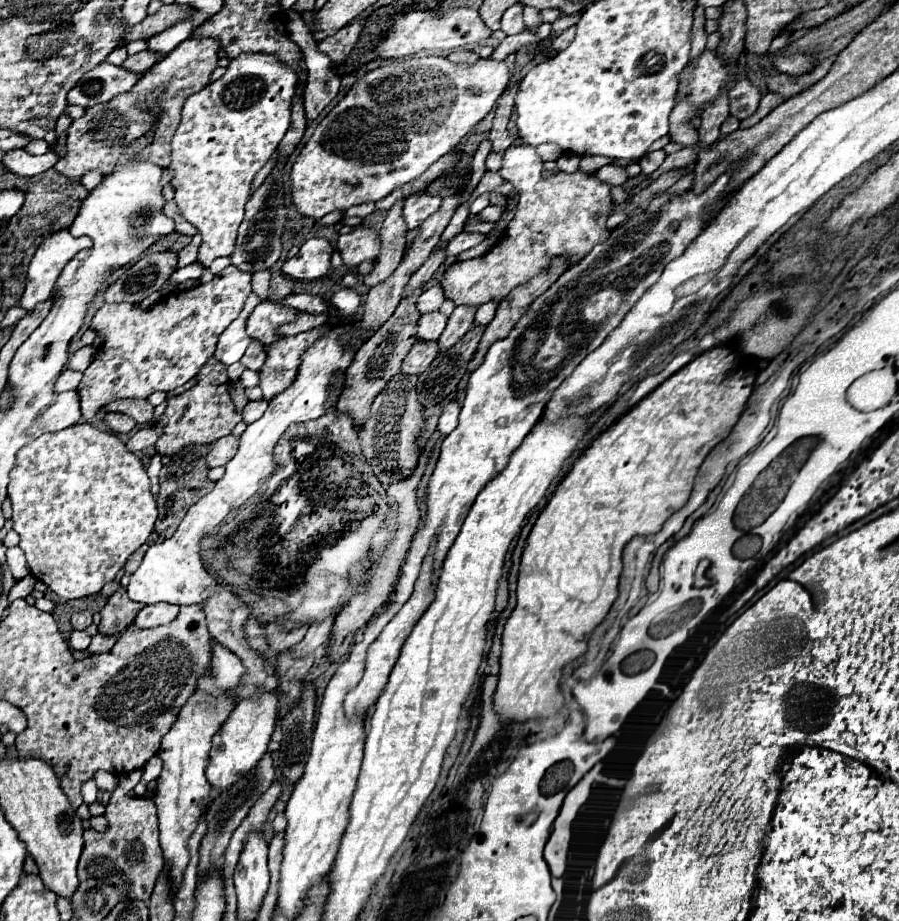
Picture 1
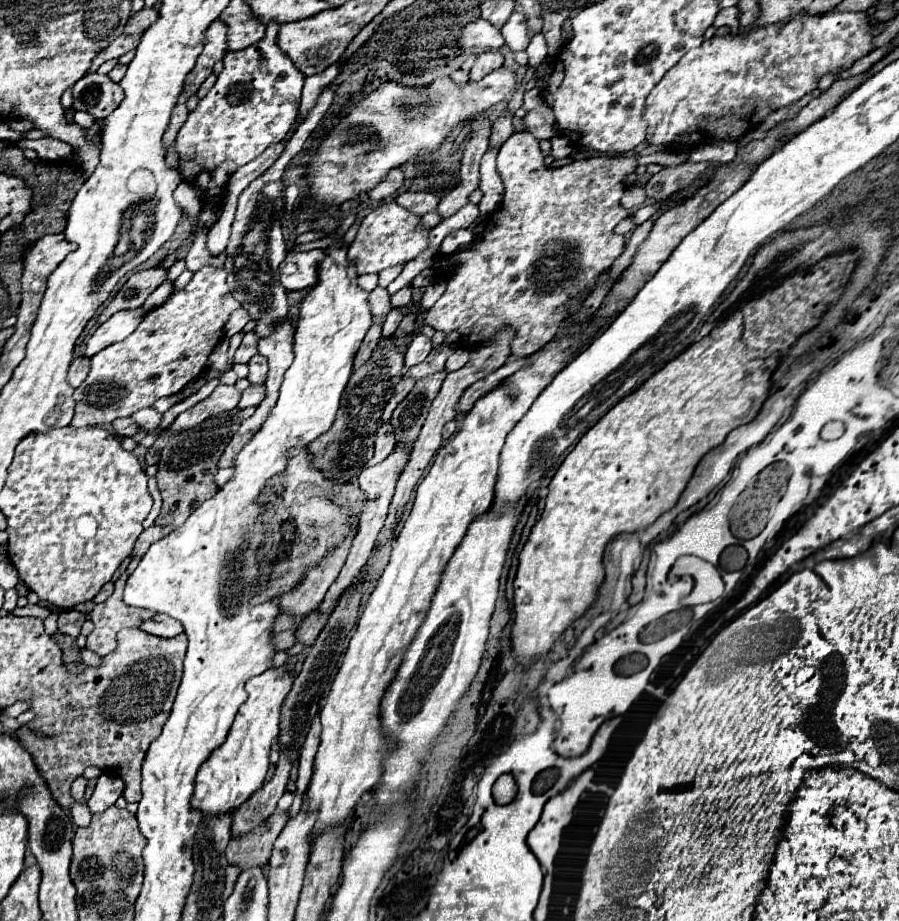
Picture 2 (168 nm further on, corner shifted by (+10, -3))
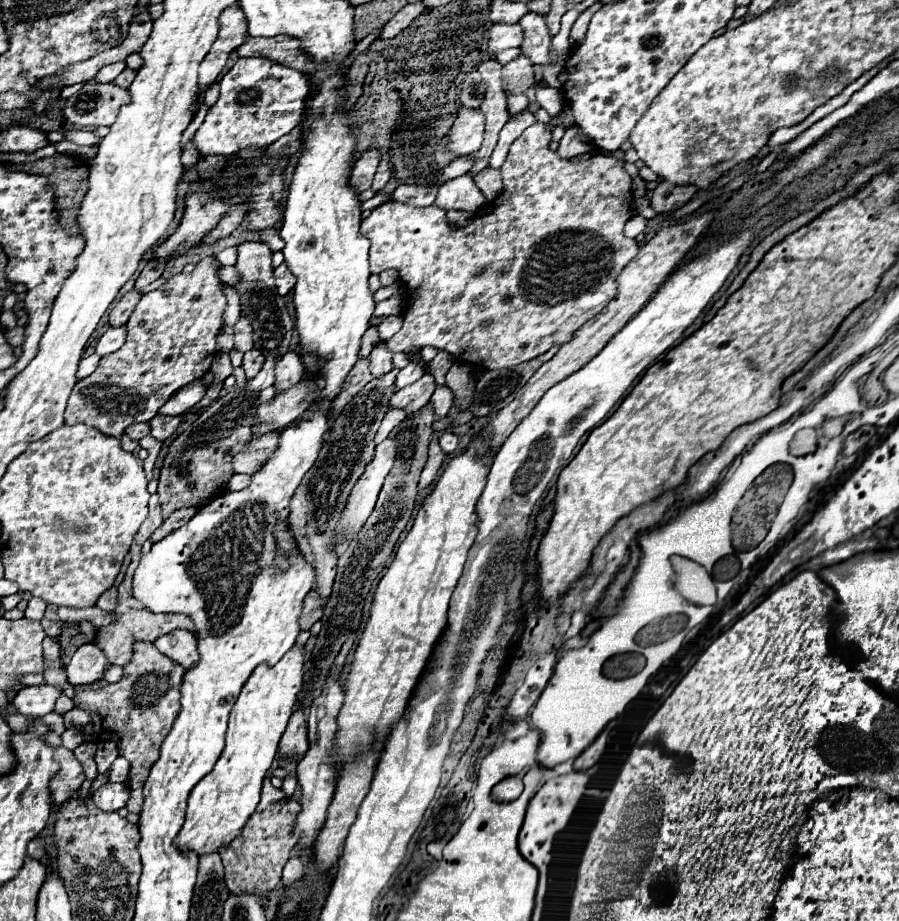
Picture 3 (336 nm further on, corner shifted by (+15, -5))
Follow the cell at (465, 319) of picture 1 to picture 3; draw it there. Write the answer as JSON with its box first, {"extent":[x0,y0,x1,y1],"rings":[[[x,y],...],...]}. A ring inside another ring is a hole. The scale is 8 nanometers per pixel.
{"extent":[390,375,436,415],"rings":[[[424,375],[420,381],[396,391],[390,399],[390,409],[404,409],[408,415],[416,413],[430,401],[434,389],[436,389],[434,377]]]}

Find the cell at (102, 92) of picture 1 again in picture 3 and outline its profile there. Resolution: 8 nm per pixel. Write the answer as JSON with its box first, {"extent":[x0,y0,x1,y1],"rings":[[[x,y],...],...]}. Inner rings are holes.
{"extent":[62,81,130,127],"rings":[[[88,81],[84,89],[66,99],[62,113],[72,125],[80,127],[112,125],[118,109],[126,103],[130,103],[130,93],[126,89],[114,83],[100,85],[96,81]]]}

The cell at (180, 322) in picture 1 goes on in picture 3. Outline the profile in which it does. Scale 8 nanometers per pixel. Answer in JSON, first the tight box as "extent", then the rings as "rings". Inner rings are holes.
{"extent":[64,257,226,437],"rings":[[[206,257],[196,265],[196,269],[192,273],[172,275],[170,279],[166,279],[162,289],[142,295],[140,303],[136,305],[134,313],[130,315],[130,319],[126,323],[126,333],[128,333],[126,343],[116,353],[102,357],[98,369],[74,385],[72,395],[68,399],[66,413],[64,413],[64,425],[84,423],[84,425],[100,429],[104,435],[120,437],[120,435],[124,435],[124,429],[128,425],[140,423],[140,421],[150,421],[158,413],[158,409],[180,387],[184,387],[186,383],[192,383],[208,373],[208,369],[214,361],[214,359],[210,359],[210,355],[214,355],[218,351],[216,335],[220,333],[220,329],[224,325],[222,313],[226,309],[226,299],[224,299],[224,293],[220,291],[218,279],[216,279],[216,267],[218,267],[216,259]]]}

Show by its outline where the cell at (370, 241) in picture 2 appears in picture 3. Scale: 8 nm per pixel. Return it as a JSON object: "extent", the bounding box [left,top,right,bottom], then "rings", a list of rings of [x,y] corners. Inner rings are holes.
{"extent":[362,123,638,369],"rings":[[[534,123],[532,127],[528,127],[510,147],[510,153],[506,157],[506,161],[502,163],[500,171],[504,177],[504,185],[506,189],[488,205],[486,211],[476,213],[470,223],[466,227],[454,227],[448,223],[446,219],[446,211],[440,209],[438,205],[428,205],[428,207],[412,207],[412,205],[404,205],[404,203],[396,203],[390,201],[386,205],[380,205],[378,209],[374,209],[364,221],[362,221],[362,235],[366,235],[372,243],[370,247],[370,271],[372,273],[382,273],[386,269],[396,269],[400,273],[400,281],[406,283],[407,291],[414,291],[410,295],[410,301],[402,313],[402,329],[384,341],[384,345],[392,351],[392,353],[400,353],[400,351],[408,351],[412,347],[436,347],[442,351],[448,351],[454,357],[460,357],[466,351],[470,351],[470,355],[476,355],[478,361],[482,363],[484,369],[506,369],[506,367],[516,367],[520,363],[526,363],[542,353],[546,353],[552,345],[564,345],[568,343],[574,333],[594,315],[598,315],[608,301],[616,295],[616,279],[620,275],[620,271],[638,255],[638,241],[636,239],[628,239],[624,235],[624,225],[626,221],[634,215],[632,211],[632,177],[624,171],[622,161],[618,161],[612,155],[594,155],[590,159],[582,159],[582,161],[568,161],[558,157],[556,151],[550,151],[550,141],[552,141],[552,125],[546,123]]]}

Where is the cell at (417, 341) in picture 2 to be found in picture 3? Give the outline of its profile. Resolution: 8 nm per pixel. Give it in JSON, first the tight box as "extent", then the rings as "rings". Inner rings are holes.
{"extent":[394,361,424,389],"rings":[[[410,361],[410,363],[408,363],[408,367],[400,369],[400,373],[398,373],[398,377],[396,377],[396,383],[394,383],[394,385],[396,385],[396,389],[402,389],[402,387],[406,387],[406,385],[416,383],[422,375],[424,375],[422,365],[418,365],[416,361]]]}

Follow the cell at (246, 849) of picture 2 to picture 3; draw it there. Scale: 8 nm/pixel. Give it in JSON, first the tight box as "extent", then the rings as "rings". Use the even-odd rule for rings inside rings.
{"extent":[220,799,300,899],"rings":[[[284,799],[280,803],[272,803],[264,811],[252,813],[250,821],[240,833],[240,839],[234,839],[232,847],[220,851],[224,865],[224,881],[232,895],[252,893],[264,899],[266,893],[280,883],[280,875],[288,861],[290,849],[298,843],[292,829],[296,827],[298,813],[300,813],[300,803],[296,799]]]}

